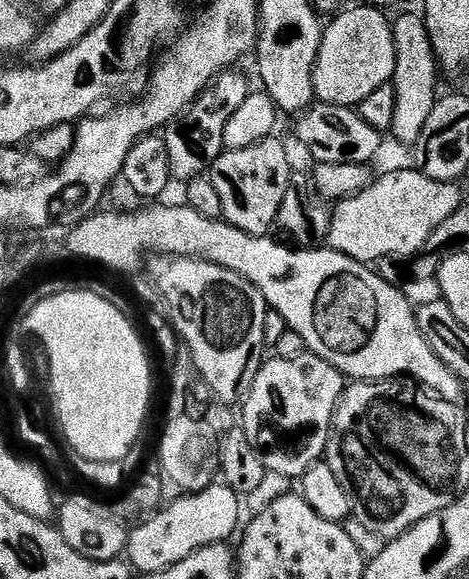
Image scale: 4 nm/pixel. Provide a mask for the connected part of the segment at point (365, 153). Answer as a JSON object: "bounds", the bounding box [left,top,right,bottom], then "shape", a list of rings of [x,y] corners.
{"bounds":[297,102,382,164],"shape":[[[326,102],[302,110],[297,122],[297,138],[305,145],[314,163],[369,164],[381,150],[382,131],[371,128],[351,106],[332,106]]]}

